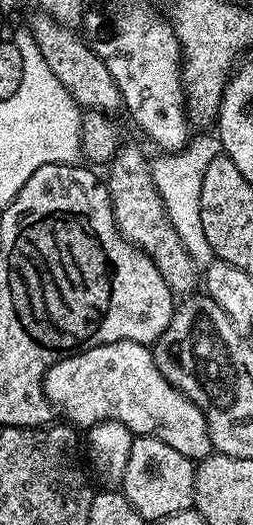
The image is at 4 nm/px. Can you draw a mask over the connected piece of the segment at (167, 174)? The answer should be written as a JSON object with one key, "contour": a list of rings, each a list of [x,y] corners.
{"contour":[[[207,132],[192,137],[181,150],[164,153],[163,158],[151,162],[151,175],[159,189],[163,206],[167,210],[173,228],[177,228],[177,236],[181,236],[181,244],[185,244],[185,252],[195,262],[196,267],[206,268],[215,258],[213,248],[209,248],[209,240],[205,237],[205,228],[201,228],[201,184],[205,180],[205,170],[213,160],[223,154],[223,145],[218,137],[207,135]]]}

